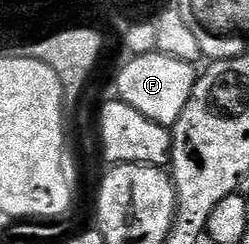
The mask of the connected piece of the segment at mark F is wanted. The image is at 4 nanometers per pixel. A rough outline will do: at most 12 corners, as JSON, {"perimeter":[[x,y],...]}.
{"perimeter":[[160,52],[130,57],[120,101],[172,127],[199,77]]}

